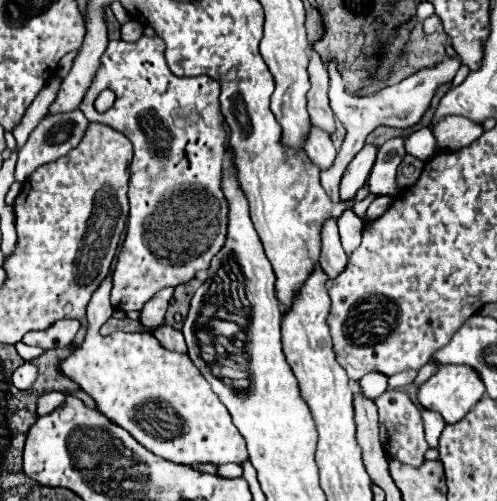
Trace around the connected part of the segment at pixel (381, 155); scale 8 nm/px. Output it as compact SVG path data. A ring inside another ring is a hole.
M396 136L378 148L376 164L370 172L370 192L378 196L396 194L396 170L406 156L406 136Z

